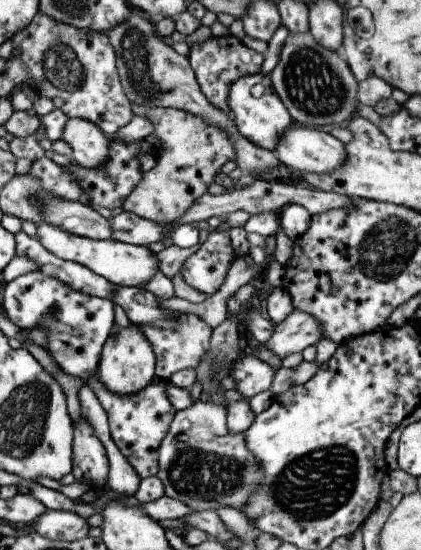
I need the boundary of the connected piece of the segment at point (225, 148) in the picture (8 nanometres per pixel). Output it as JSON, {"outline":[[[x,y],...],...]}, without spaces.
{"outline":[[[135,103],[131,104],[134,116],[143,115],[154,122],[155,128],[151,135],[157,137],[160,140],[160,144],[154,147],[151,152],[158,158],[156,166],[143,175],[141,182],[131,191],[122,207],[125,211],[135,213],[141,218],[170,226],[197,198],[208,192],[208,188],[216,179],[219,171],[221,171],[221,166],[225,162],[229,162],[229,160],[236,160],[236,150],[230,136],[217,125],[209,124],[202,116],[171,107],[149,108]]]}

